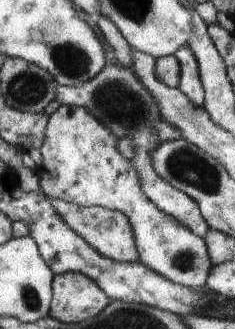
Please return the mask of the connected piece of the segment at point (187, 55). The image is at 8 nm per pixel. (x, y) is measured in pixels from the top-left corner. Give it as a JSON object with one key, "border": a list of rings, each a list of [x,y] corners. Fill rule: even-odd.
{"border":[[[183,48],[174,53],[182,66],[182,79],[180,86],[181,91],[194,103],[197,107],[205,107],[206,105],[206,88],[202,82],[202,75],[198,62],[198,56],[190,48]]]}

